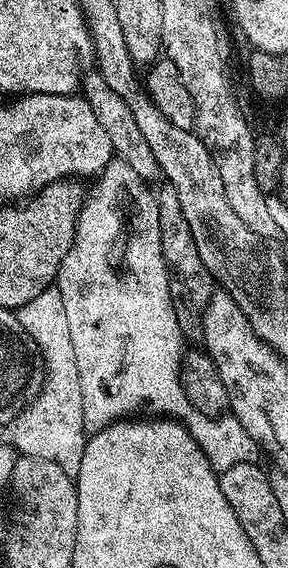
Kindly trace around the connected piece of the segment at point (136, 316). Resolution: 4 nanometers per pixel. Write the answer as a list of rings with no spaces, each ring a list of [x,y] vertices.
[[[156,194],[149,199],[149,213],[147,215],[135,213],[128,216],[128,219],[116,219],[115,215],[111,213],[109,205],[103,205],[91,197],[82,206],[81,214],[77,218],[77,235],[73,239],[67,257],[63,257],[55,286],[59,289],[59,293],[63,293],[63,306],[67,308],[67,326],[71,329],[71,345],[75,345],[75,362],[79,364],[79,389],[83,389],[83,425],[86,432],[92,433],[102,431],[104,427],[110,427],[112,423],[124,420],[126,417],[136,416],[133,415],[136,411],[153,411],[149,413],[157,417],[175,419],[178,423],[182,423],[191,433],[191,437],[195,437],[195,441],[203,449],[207,461],[211,461],[214,471],[220,473],[235,465],[257,463],[262,458],[262,448],[253,440],[251,433],[247,433],[247,429],[243,429],[243,425],[239,425],[236,419],[232,417],[218,417],[216,419],[207,417],[203,413],[199,413],[199,409],[195,409],[195,405],[191,405],[191,401],[187,397],[185,386],[182,383],[183,350],[181,351],[181,346],[183,346],[183,340],[179,321],[175,321],[175,309],[171,305],[171,293],[169,292],[171,276],[169,266],[166,265],[163,257],[163,245],[161,244],[159,229],[159,205]]]

